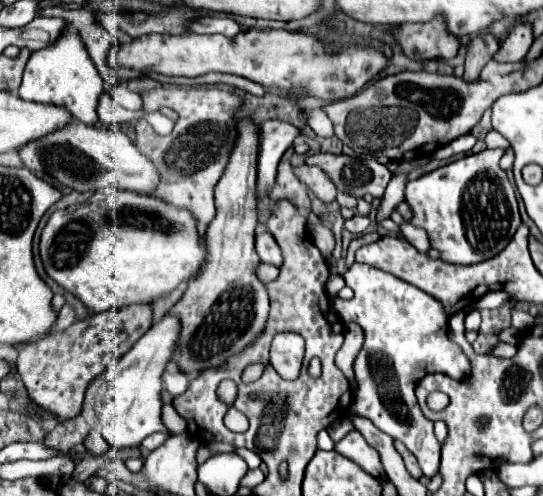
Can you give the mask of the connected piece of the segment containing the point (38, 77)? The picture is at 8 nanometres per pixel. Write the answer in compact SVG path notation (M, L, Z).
M66 28L52 46L38 50L30 56L22 76L22 84L18 88L18 96L22 100L62 106L78 122L92 124L92 126L98 122L96 108L98 108L98 98L102 92L104 92L104 82L100 74L96 72L78 32L72 28Z

